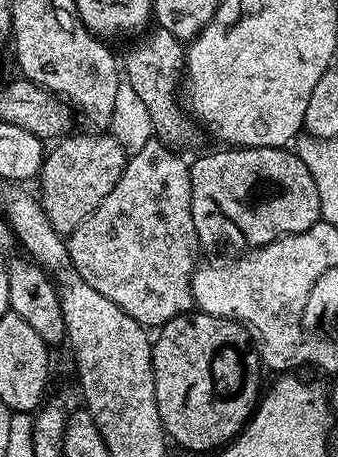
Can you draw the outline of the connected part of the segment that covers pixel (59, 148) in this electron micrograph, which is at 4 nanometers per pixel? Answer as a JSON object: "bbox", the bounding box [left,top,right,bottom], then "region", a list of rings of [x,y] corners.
{"bbox":[39,132,127,236],"region":[[[88,132],[81,136],[68,135],[60,139],[52,151],[44,157],[43,167],[39,173],[41,180],[41,194],[39,201],[46,212],[46,216],[52,222],[60,235],[67,236],[81,224],[105,200],[105,196],[113,190],[113,186],[120,180],[127,161],[127,154],[114,137],[108,133]]]}

